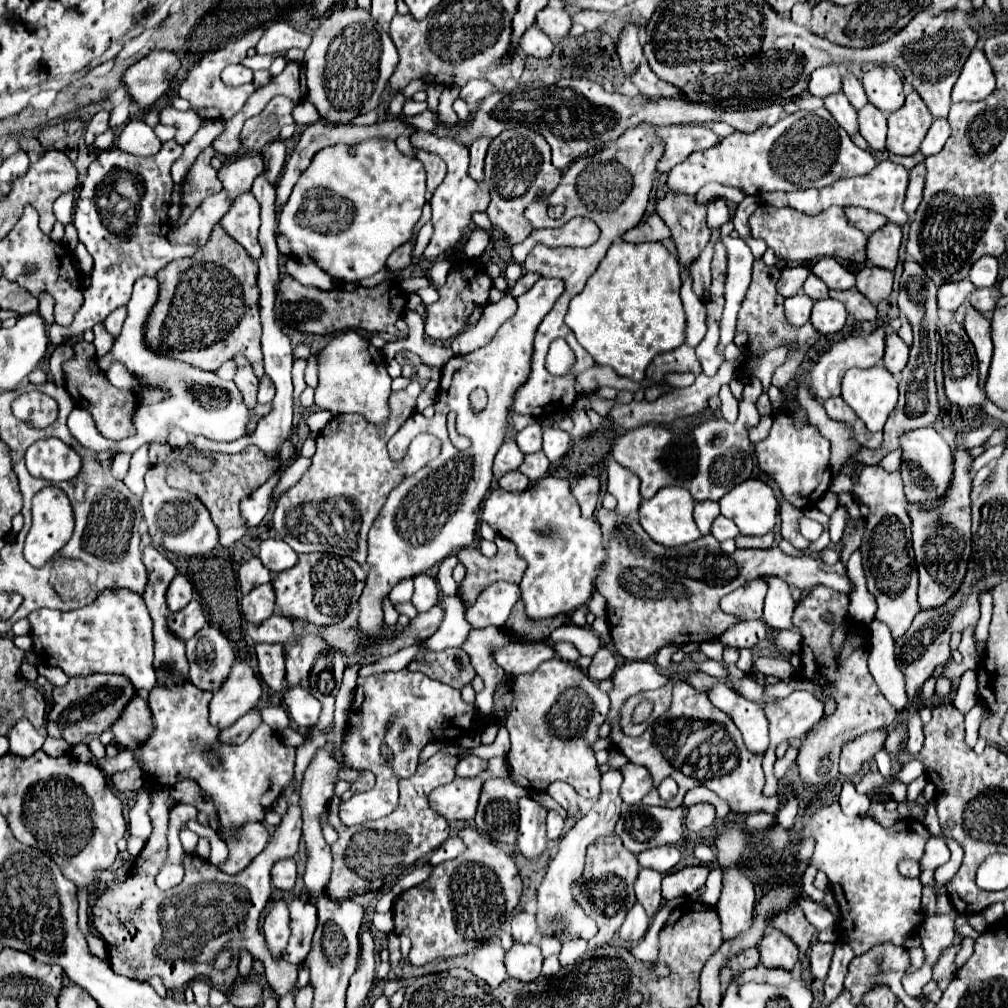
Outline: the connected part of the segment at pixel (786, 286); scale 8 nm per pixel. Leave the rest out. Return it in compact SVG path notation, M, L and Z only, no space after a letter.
M802 264L802 266L784 268L784 270L782 270L782 276L780 276L778 284L776 284L778 292L780 292L784 298L796 296L796 294L802 290L804 280L808 278L808 274L810 274L810 268L804 266L804 264Z

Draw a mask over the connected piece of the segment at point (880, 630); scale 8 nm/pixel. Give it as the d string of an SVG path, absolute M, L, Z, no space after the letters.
M874 620L870 624L870 674L874 676L876 684L880 686L882 694L890 704L904 712L906 706L906 688L904 688L904 674L898 670L896 656L894 656L894 638L882 622Z

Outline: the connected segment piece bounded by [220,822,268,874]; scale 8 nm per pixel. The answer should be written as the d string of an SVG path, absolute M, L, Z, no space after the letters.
M256 822L256 824L244 826L242 834L238 838L234 838L232 842L228 842L230 856L220 866L220 870L226 874L242 872L264 850L266 840L268 840L268 832L266 832L264 824Z

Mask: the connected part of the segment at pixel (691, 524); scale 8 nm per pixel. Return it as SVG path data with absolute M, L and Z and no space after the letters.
M668 486L668 488L662 488L654 498L642 500L638 522L654 542L658 542L662 546L676 548L676 546L684 546L684 544L690 544L700 538L700 532L692 518L692 510L694 510L692 494L688 494L686 488Z

